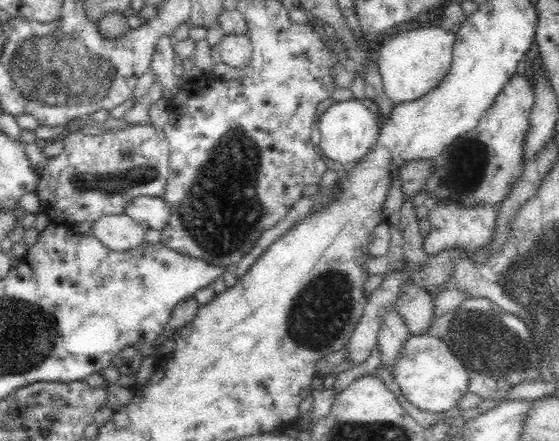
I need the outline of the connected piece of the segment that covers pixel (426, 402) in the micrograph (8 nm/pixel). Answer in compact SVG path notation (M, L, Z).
M429 333L410 336L392 369L392 376L400 386L402 395L414 407L433 414L448 412L457 407L462 397L468 395L470 374L447 343Z

